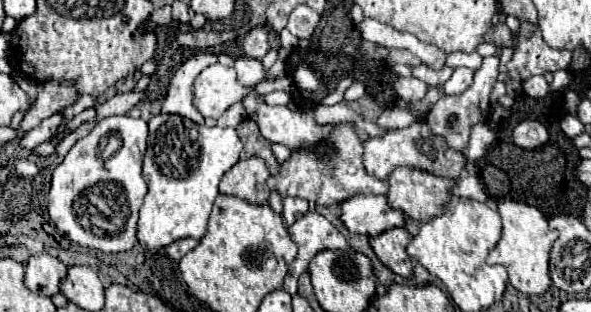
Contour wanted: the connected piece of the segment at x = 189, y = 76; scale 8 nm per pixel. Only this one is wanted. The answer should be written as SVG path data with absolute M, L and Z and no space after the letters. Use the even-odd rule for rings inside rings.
M195 54L187 62L183 62L169 82L169 90L165 102L161 106L163 114L177 114L181 118L189 118L195 124L203 124L203 116L193 106L193 82L201 70L215 64L217 56L213 54Z

